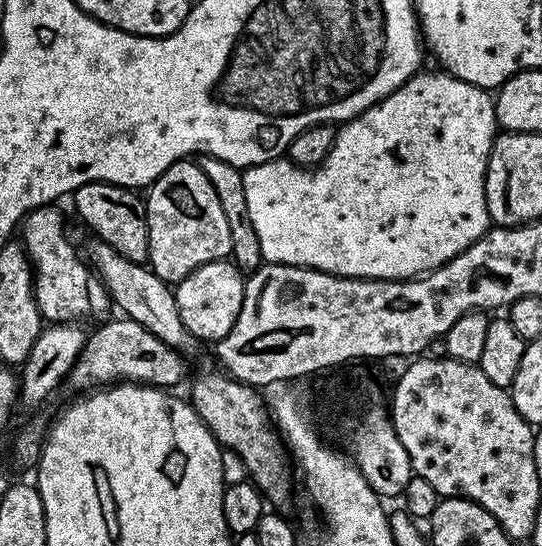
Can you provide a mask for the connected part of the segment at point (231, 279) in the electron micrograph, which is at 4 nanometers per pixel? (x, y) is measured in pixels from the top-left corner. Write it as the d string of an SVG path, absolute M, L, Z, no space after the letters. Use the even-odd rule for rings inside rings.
M221 259L208 265L200 265L184 281L173 288L176 305L180 313L180 321L192 333L195 340L211 339L217 341L230 332L236 317L240 313L240 305L244 297L244 275L233 262Z

